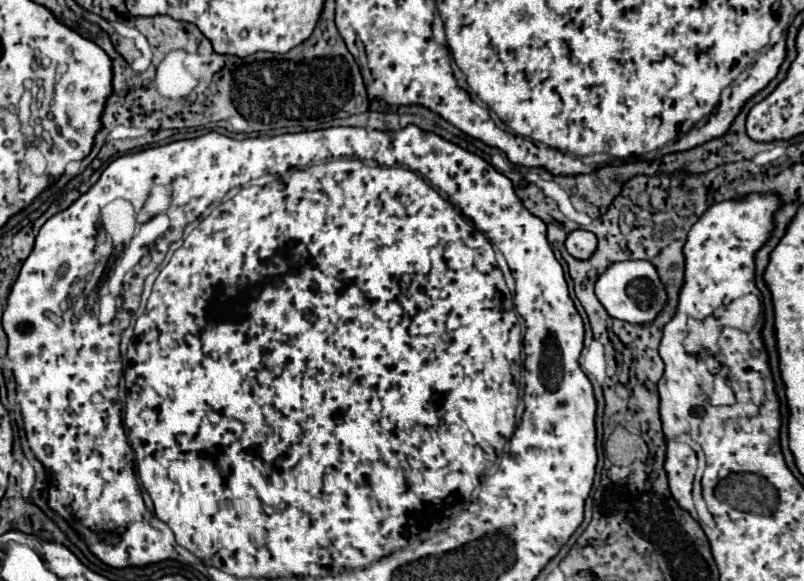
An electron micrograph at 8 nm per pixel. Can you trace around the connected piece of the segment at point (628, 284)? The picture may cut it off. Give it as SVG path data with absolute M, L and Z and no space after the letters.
M624 260L608 266L596 282L596 296L612 318L630 324L652 324L668 302L666 286L658 278L658 270L648 260Z

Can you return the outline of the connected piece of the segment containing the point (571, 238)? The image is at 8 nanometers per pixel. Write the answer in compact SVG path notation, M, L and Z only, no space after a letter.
M574 230L566 238L566 250L578 260L588 260L596 250L596 236L588 230Z

